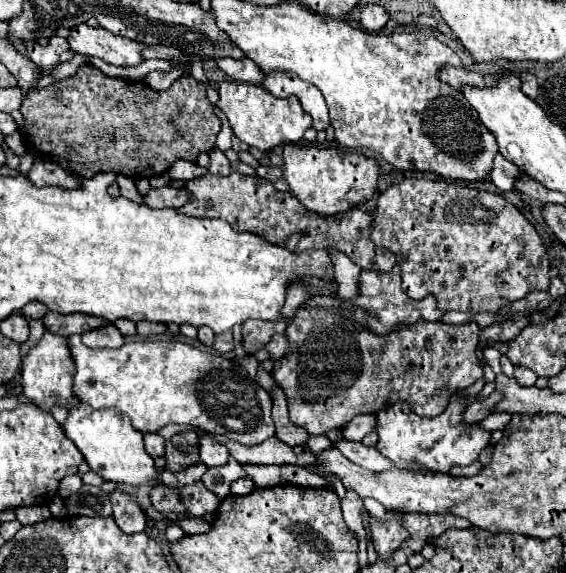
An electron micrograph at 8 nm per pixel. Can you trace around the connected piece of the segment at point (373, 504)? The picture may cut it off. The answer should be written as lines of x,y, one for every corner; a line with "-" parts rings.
364,499
364,507
368,511
368,515
372,515
374,519
378,521
384,521
386,519
386,507
374,499

